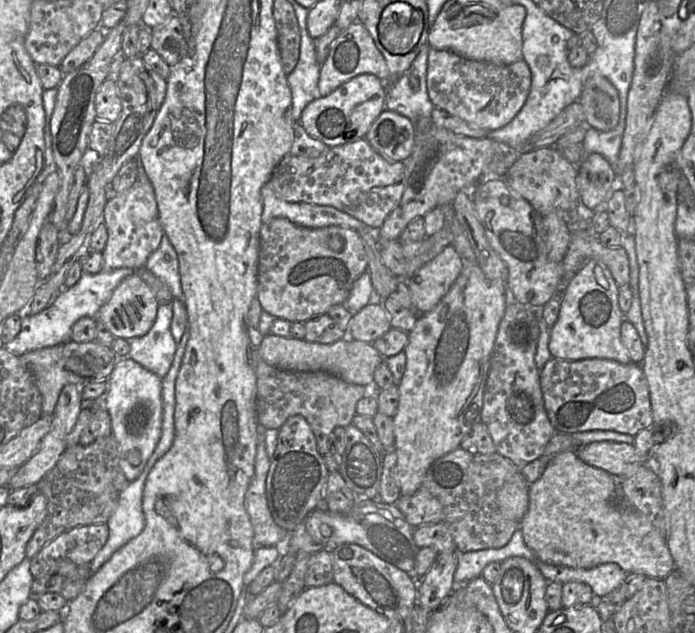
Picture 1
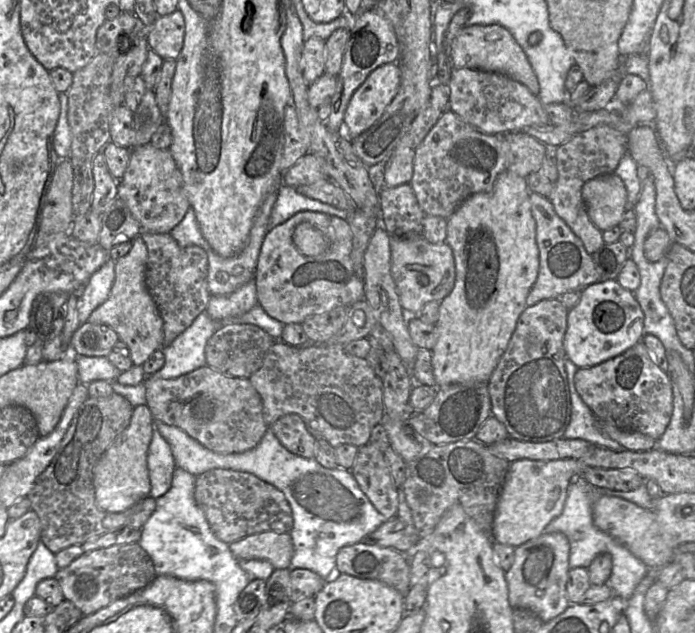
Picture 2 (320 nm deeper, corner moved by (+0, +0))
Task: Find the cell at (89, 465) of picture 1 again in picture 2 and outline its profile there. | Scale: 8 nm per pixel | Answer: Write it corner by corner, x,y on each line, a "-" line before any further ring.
112,393
108,397
100,397
100,398
92,398
88,397
85,402
80,406
76,414
74,415
61,443
60,446
54,455
53,459
49,463
49,465
44,469
44,471
36,478
34,481
34,484
26,497
30,501
30,509
33,510
39,517
40,523
41,523
41,533
40,533
40,540
45,544
45,546
54,554
58,553
59,551
72,546
76,544
82,544
92,538
95,538
99,535
102,535
106,532
114,531
117,529
121,529
124,527
130,527
135,529
141,529
144,524
148,521
148,519
151,517
153,512
156,509
156,500
153,497
146,497
142,500
140,500
138,503
136,503
131,508
123,511
123,512
117,512
117,513
111,513
106,512
104,510
101,510
98,508
95,502
95,491
94,491
94,485
93,485
93,470
101,456
105,453
105,451
109,448
109,446
114,442
114,440
124,431
124,429
129,425
129,422
132,417
134,407
131,405
131,403
123,396

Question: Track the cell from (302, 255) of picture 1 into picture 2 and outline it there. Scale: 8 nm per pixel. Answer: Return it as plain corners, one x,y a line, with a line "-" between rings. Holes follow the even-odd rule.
300,211
270,228
261,246
254,276
258,304
270,317
288,325
302,324
315,315
363,300
365,282
354,269
352,247
353,234
349,222
325,213
-
302,222
311,223
328,238
329,248
324,254
308,257
296,248
292,236
296,226

